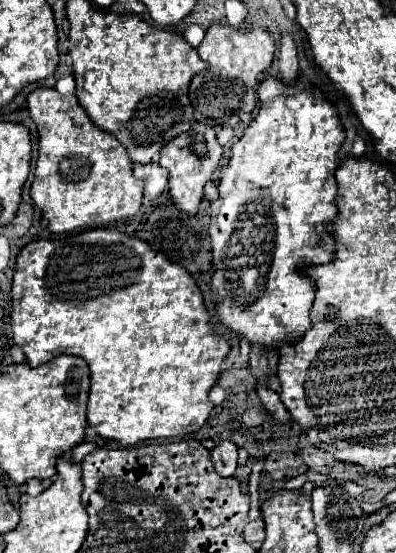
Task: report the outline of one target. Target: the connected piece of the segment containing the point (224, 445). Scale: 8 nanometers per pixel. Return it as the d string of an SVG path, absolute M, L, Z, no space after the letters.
M220 441L212 451L212 463L222 477L232 477L236 471L238 447L234 441Z

